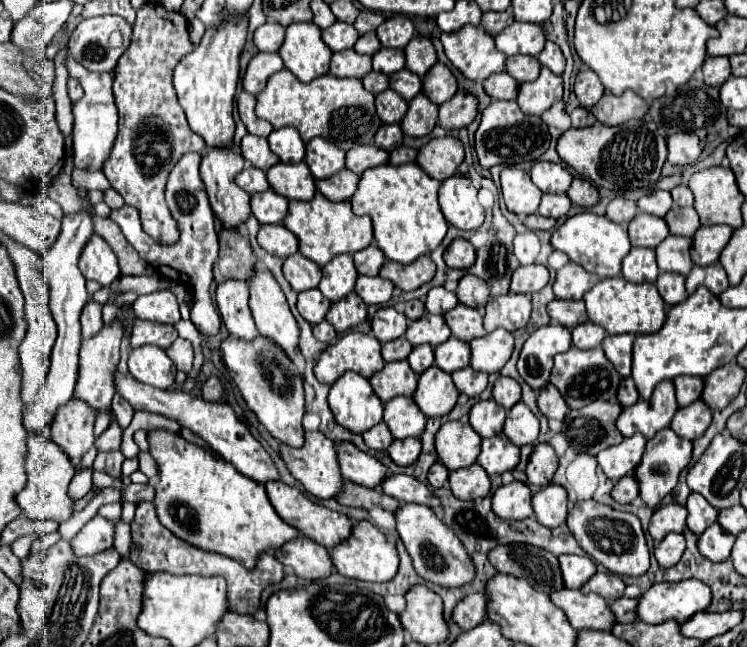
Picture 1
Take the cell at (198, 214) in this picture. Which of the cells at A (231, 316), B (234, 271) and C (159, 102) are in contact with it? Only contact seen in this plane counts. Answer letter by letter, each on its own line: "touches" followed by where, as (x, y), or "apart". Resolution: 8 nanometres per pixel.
A: touches (217, 310)
B: touches (216, 257)
C: touches (165, 203)

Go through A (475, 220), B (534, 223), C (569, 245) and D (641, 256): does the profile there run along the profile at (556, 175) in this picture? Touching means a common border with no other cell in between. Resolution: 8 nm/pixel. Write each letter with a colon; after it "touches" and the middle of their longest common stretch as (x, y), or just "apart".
A: apart
B: apart
C: apart
D: apart

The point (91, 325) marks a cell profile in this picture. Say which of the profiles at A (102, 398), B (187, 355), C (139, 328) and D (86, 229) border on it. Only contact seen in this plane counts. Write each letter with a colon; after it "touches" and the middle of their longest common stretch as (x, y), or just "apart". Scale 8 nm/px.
A: touches (94, 335)
B: apart
C: apart
D: touches (80, 320)

